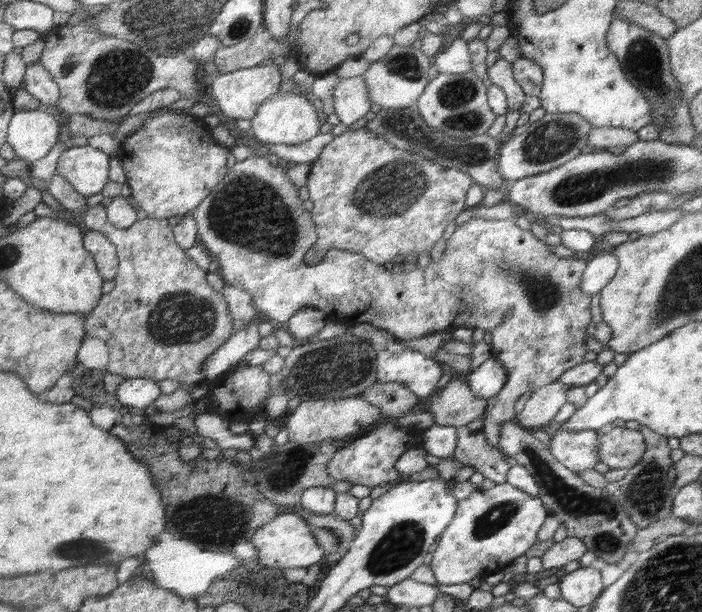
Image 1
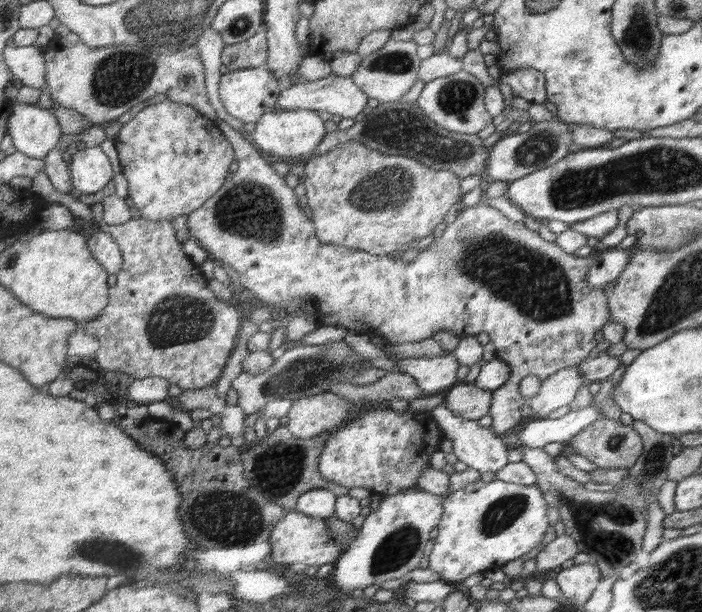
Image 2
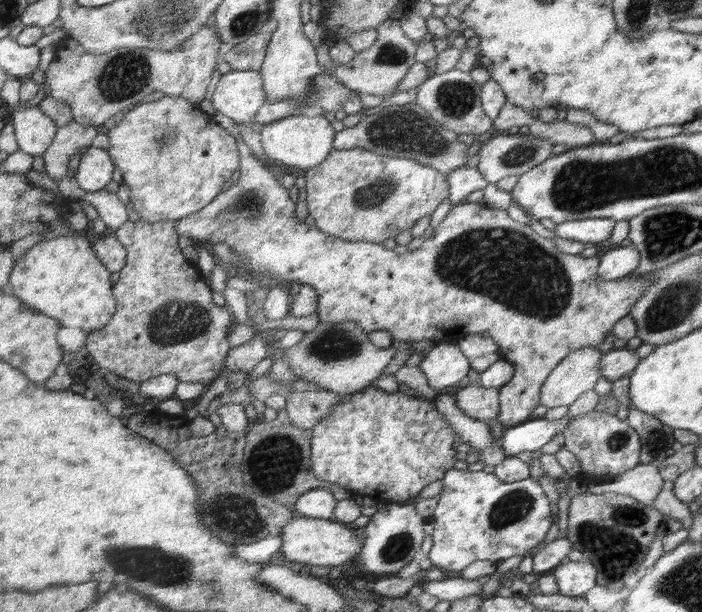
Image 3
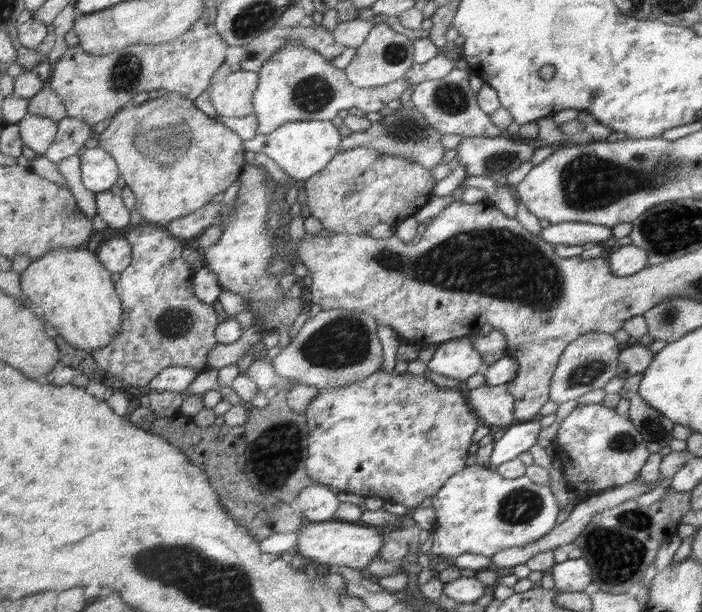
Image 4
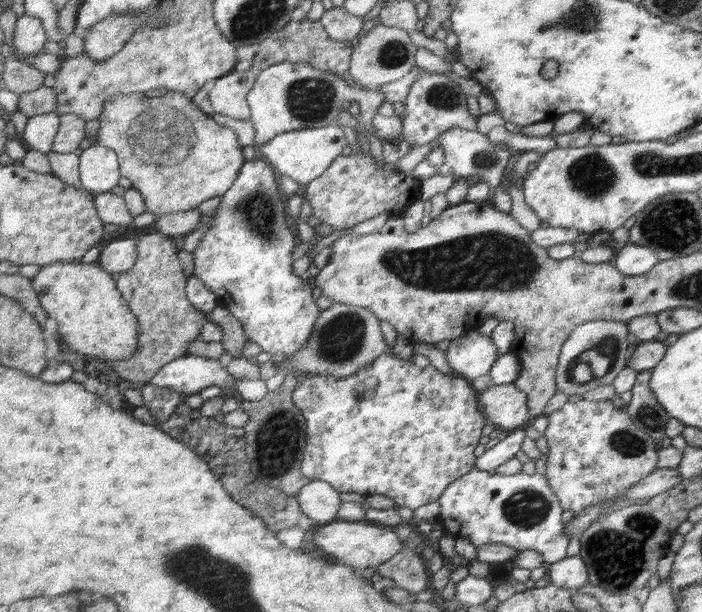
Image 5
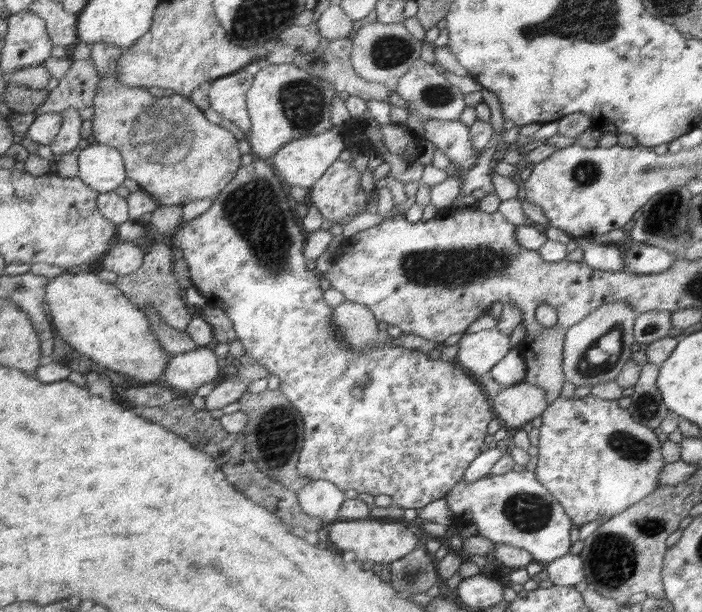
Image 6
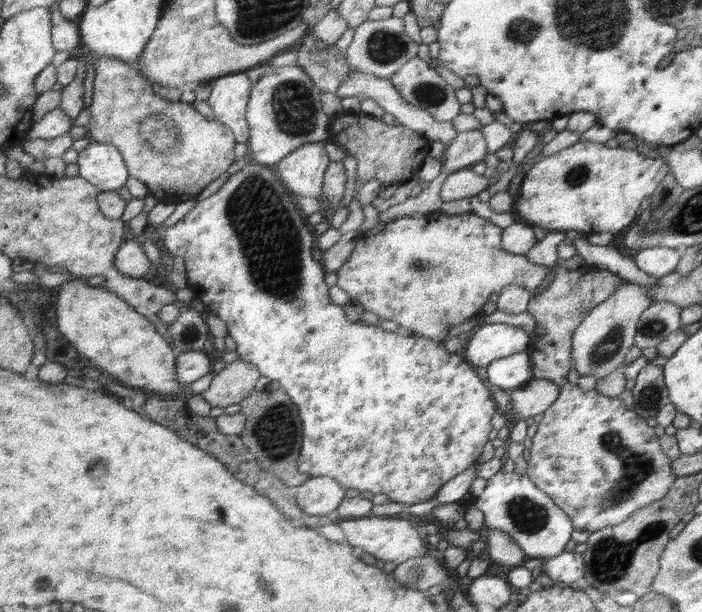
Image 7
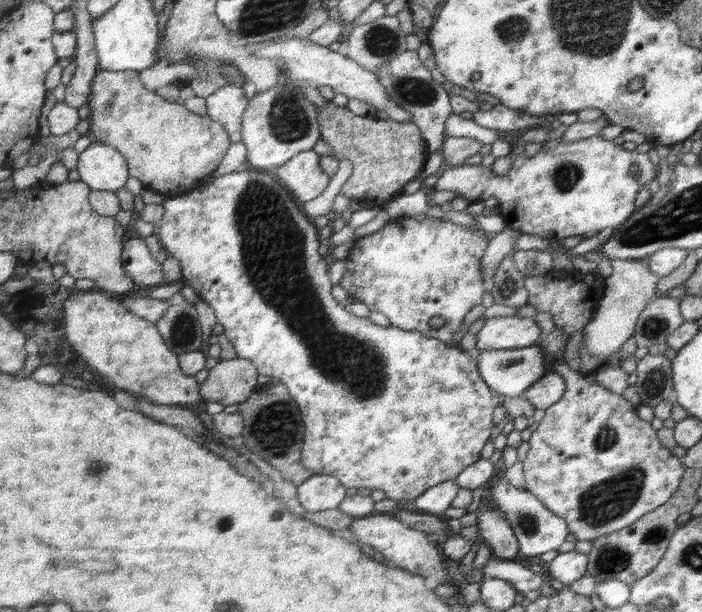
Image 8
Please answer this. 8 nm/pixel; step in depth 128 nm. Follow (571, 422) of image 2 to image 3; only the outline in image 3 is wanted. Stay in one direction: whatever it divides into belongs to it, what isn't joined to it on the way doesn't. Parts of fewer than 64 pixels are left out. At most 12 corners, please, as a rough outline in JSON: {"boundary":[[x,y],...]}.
{"boundary":[[568,416],[549,422],[530,419],[505,428],[504,456],[540,452],[556,433],[568,427]]}

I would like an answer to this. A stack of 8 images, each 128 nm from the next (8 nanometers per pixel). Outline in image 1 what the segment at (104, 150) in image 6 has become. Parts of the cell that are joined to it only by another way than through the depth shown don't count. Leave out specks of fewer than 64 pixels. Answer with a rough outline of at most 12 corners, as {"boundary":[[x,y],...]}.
{"boundary":[[71,148],[57,172],[87,197],[111,180],[111,156]]}

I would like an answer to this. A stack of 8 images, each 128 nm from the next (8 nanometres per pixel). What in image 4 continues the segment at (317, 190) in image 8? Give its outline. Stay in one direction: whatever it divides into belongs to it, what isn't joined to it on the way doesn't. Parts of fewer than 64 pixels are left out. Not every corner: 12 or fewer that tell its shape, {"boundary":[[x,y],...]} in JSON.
{"boundary":[[286,122],[244,140],[299,184],[341,152],[330,122]]}

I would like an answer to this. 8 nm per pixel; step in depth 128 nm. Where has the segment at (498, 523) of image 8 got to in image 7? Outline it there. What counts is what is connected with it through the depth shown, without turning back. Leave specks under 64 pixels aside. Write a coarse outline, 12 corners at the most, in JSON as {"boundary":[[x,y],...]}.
{"boundary":[[488,531],[485,554],[513,567],[526,555],[506,531]]}

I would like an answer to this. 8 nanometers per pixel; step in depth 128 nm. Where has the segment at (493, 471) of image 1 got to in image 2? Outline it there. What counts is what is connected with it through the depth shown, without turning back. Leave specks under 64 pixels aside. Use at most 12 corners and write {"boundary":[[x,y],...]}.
{"boundary":[[444,401],[432,418],[448,449],[480,473],[509,464],[511,444]]}

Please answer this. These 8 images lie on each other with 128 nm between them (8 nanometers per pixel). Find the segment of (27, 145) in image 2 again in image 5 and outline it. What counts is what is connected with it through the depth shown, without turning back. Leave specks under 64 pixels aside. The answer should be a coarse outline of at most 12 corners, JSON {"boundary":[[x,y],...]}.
{"boundary":[[62,115],[31,117],[24,138],[31,150],[52,153]]}

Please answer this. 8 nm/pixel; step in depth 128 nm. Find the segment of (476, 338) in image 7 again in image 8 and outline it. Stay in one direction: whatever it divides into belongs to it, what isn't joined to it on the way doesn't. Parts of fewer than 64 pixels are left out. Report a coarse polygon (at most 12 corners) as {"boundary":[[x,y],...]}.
{"boundary":[[517,314],[488,319],[478,351],[536,343],[542,328]]}

